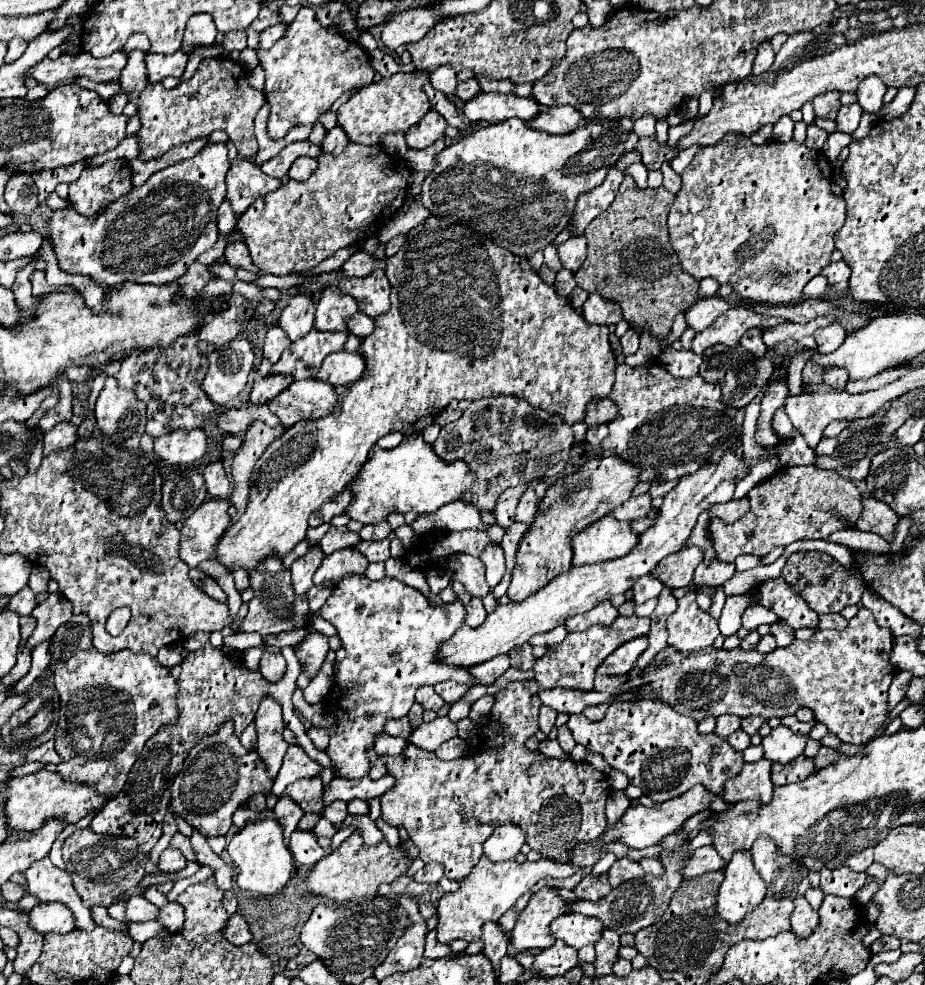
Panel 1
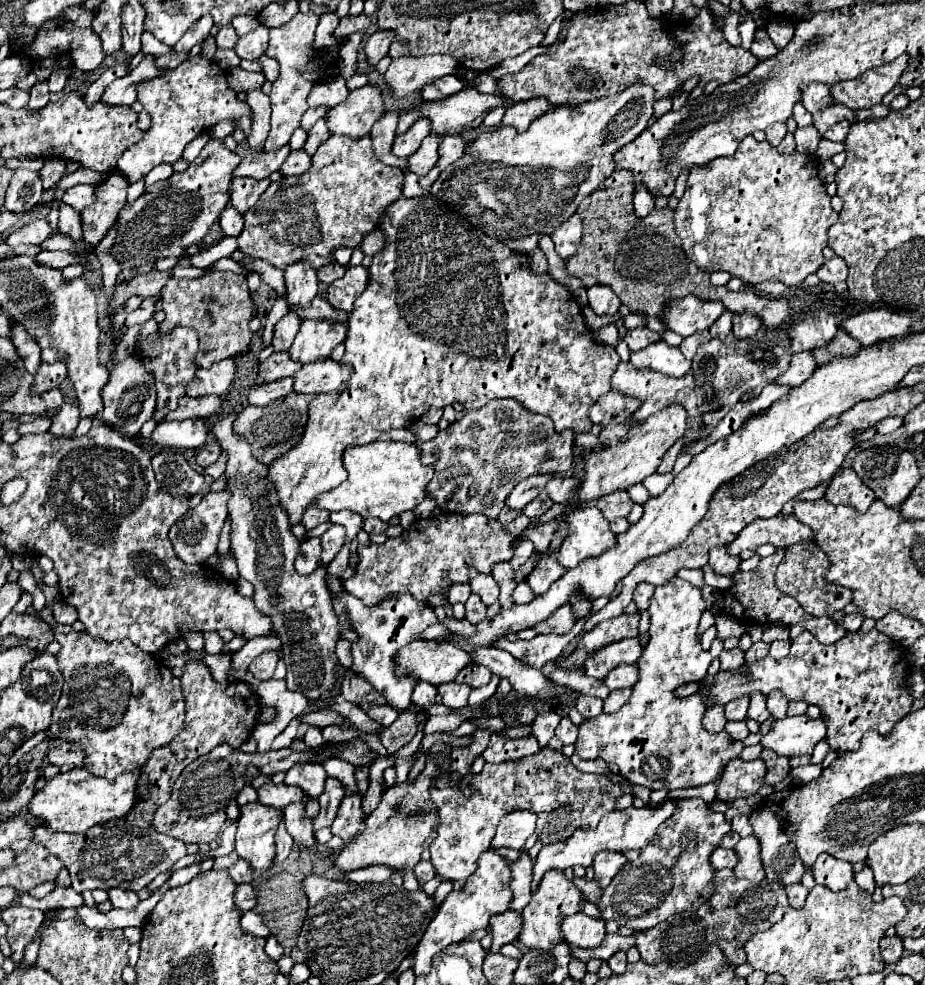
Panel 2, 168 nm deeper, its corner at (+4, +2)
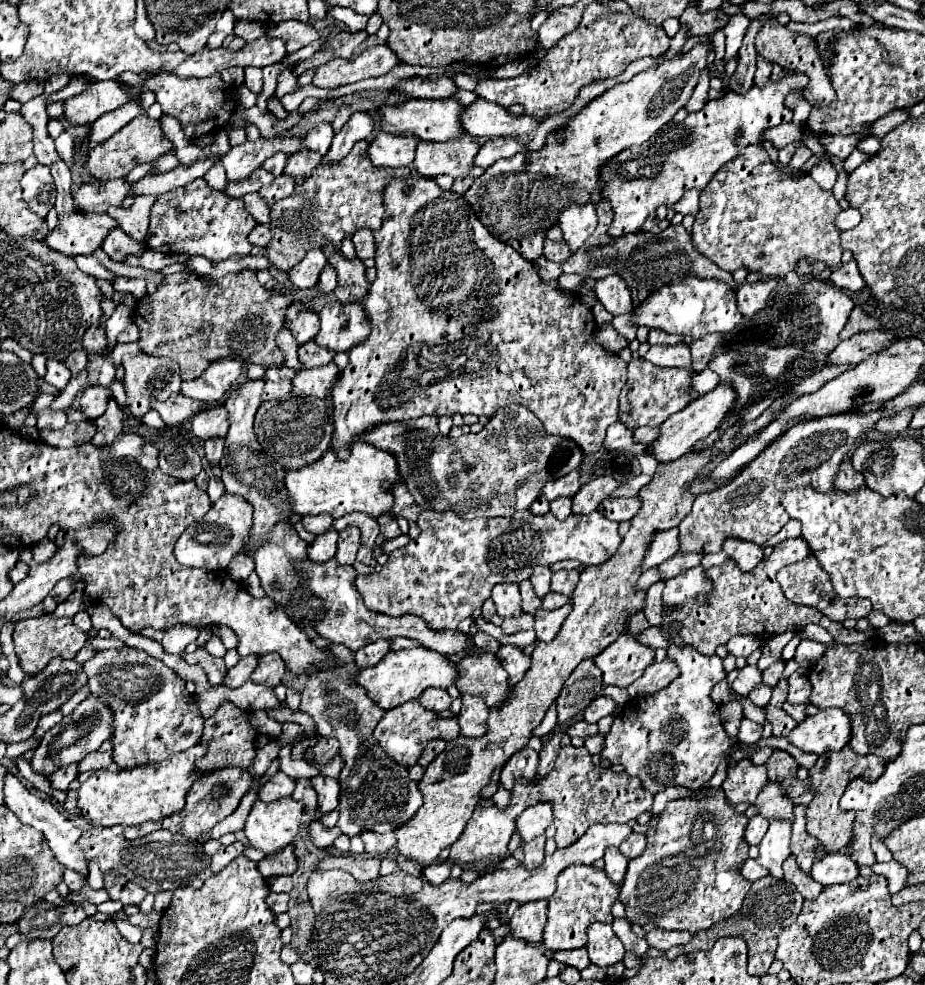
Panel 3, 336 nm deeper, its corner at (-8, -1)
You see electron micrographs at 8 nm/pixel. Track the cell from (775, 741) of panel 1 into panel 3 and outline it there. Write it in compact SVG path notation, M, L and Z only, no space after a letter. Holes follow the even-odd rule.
M823 709L801 721L787 739L801 751L815 755L843 749L849 741L849 717L841 709Z

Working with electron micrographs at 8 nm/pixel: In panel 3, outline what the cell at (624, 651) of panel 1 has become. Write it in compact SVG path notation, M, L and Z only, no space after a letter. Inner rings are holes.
M621 635L605 651L595 657L597 667L603 671L605 685L627 687L631 685L647 665L653 663L655 651L647 645L641 645L631 635Z

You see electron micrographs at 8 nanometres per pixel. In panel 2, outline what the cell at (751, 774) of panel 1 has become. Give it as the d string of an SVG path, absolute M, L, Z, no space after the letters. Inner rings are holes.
M733 758L729 766L725 766L721 782L717 786L717 798L725 802L733 802L737 798L749 798L759 792L763 786L765 762L751 760L745 762L741 758Z

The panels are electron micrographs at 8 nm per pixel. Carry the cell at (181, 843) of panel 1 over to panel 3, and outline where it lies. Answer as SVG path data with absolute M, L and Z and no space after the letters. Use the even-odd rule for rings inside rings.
M287 845L277 857L267 857L257 863L263 877L271 875L293 875L297 871L297 857L295 857L295 845Z

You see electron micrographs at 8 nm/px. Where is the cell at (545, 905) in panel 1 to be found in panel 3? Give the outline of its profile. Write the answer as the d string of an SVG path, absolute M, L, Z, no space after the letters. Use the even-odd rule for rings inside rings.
M571 865L563 869L557 877L557 891L549 897L549 913L547 925L543 931L543 945L549 951L563 951L563 949L577 949L585 947L585 929L595 923L611 923L611 905L619 895L619 887L609 881L605 871L597 871L593 867Z

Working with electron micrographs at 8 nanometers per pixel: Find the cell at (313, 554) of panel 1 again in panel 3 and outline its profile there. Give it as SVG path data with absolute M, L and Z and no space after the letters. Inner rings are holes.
M329 529L329 533L317 535L317 539L307 547L309 559L315 563L325 563L335 557L335 547L337 547L337 537L339 533L335 529Z

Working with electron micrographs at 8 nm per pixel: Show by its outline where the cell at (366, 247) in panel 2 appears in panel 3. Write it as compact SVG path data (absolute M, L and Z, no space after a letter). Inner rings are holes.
M361 229L353 235L353 245L357 249L357 257L359 259L367 259L367 257L375 257L377 251L377 243L373 237L371 229Z

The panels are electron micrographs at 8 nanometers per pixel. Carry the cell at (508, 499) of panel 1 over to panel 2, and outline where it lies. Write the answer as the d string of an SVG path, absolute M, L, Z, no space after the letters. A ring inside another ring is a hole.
M535 474L531 478L521 480L509 494L507 506L511 506L513 510L523 510L529 502L533 502L533 498L537 498L537 494L541 494L545 490L545 486L551 478L553 478L553 474Z

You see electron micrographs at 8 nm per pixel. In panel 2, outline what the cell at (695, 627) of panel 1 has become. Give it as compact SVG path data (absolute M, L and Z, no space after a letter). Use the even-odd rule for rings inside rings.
M679 576L673 578L673 582L655 588L649 606L651 640L637 662L641 680L635 684L631 698L619 712L599 714L579 726L575 752L583 760L601 758L607 764L617 764L621 776L631 784L641 784L649 790L677 790L715 782L717 772L741 754L743 742L733 742L729 734L713 734L701 726L707 710L701 696L675 696L679 686L699 682L707 676L711 654L705 652L697 640L699 618L705 610L707 604L701 590Z

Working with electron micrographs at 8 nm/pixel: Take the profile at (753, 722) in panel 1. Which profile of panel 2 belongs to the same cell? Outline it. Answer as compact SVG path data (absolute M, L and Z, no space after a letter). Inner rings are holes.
M753 694L753 696L751 696L751 704L749 704L747 718L757 720L759 724L763 724L765 720L769 720L771 714L769 714L769 710L767 710L767 706L765 706L765 700L767 700L767 698L765 698L763 694Z

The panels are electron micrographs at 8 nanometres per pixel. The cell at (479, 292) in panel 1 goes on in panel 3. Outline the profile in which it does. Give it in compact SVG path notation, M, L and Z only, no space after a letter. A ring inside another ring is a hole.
M421 175L389 181L389 189L385 189L383 225L379 231L375 231L375 237L377 237L377 257L375 257L377 279L371 283L371 289L363 301L365 315L371 325L371 335L365 339L365 343L349 349L349 363L341 371L341 381L337 383L337 389L333 389L331 393L331 401L333 401L331 419L335 425L331 449L337 453L339 459L347 459L351 445L359 441L369 429L381 423L389 423L389 421L407 423L409 419L417 419L423 415L441 417L451 413L459 413L459 415L473 413L473 415L491 417L497 409L509 403L521 403L527 409L531 409L539 417L547 433L573 439L583 449L583 453L589 455L601 449L607 427L617 421L619 393L627 381L627 363L617 353L607 353L601 345L595 343L593 331L597 323L589 307L579 299L579 295L561 289L557 279L545 283L531 261L521 257L521 253L517 253L511 245L499 241L487 231L487 227L477 219L471 205L465 201L465 197L453 191L441 191L435 181L423 179Z

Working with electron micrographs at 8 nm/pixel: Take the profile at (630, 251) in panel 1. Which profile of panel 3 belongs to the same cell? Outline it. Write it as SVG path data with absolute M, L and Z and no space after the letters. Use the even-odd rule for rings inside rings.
M605 197L595 199L595 209L599 217L599 225L595 233L585 241L585 245L569 259L563 263L563 273L577 273L585 275L591 279L605 279L609 275L619 275L625 279L629 289L647 289L647 291L657 291L665 285L681 283L687 277L699 277L699 279L709 279L715 277L723 283L727 283L733 291L737 289L733 275L719 269L713 261L709 261L705 255L697 253L697 249L691 243L691 235L683 225L669 225L665 231L653 235L649 231L637 231L621 237L611 237L607 233L611 221L613 221L613 209L611 203Z

